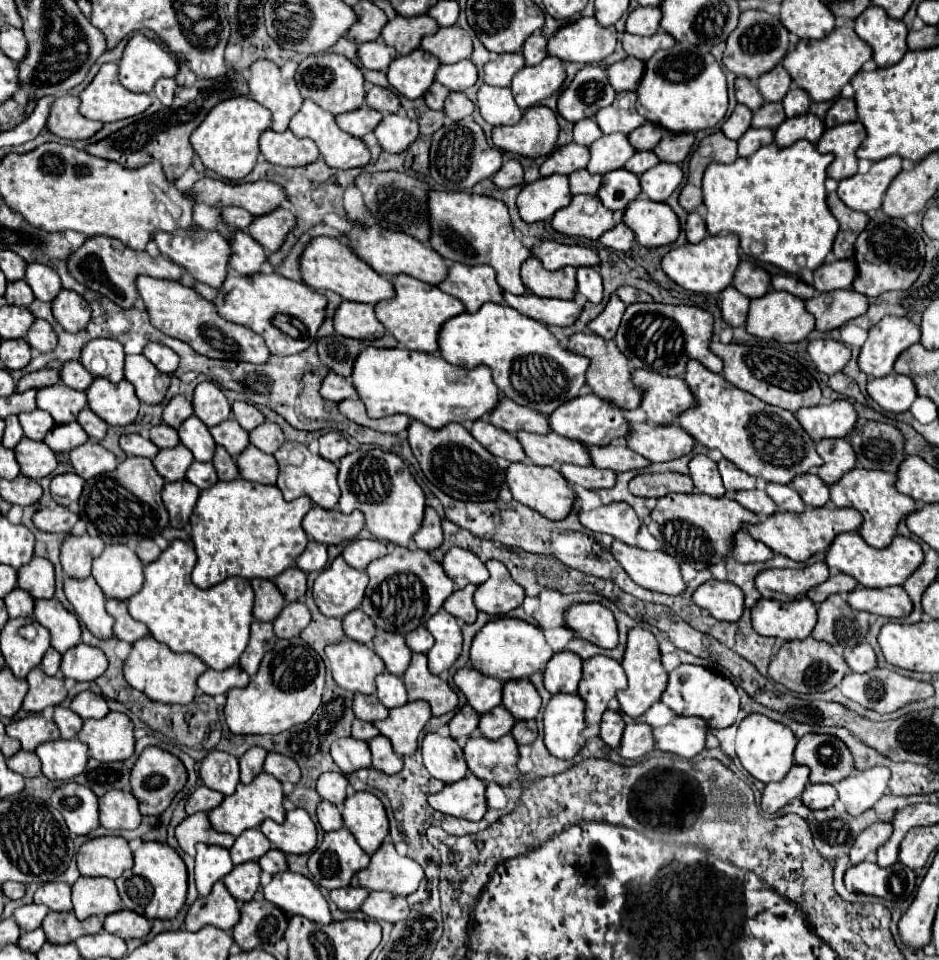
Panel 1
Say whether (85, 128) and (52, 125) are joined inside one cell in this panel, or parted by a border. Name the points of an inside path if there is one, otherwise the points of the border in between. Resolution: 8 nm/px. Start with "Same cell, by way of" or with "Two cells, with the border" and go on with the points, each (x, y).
Same cell, by way of (69, 132)

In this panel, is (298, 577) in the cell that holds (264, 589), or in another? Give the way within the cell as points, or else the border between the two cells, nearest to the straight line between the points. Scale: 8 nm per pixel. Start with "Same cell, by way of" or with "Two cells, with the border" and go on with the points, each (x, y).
Two cells, with the border (273, 580), (273, 583), (275, 583), (275, 585), (278, 587), (278, 590), (281, 591), (281, 593), (283, 594), (286, 603)

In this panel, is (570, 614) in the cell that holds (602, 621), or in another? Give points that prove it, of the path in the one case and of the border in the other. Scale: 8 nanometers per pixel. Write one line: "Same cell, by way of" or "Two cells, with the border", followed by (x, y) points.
Same cell, by way of (586, 611)

